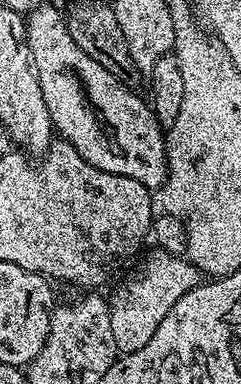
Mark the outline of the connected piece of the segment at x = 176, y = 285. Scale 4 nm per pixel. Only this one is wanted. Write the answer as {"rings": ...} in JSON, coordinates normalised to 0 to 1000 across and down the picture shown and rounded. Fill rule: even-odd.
{"rings":[[[639,654],[494,745],[477,766],[456,766],[452,792],[469,831],[469,883],[485,883],[498,922],[585,914],[618,883],[635,883],[635,862],[668,852],[668,831],[701,820],[701,799],[751,779],[801,747],[834,740],[822,695],[780,680],[772,667],[734,659]]]}

